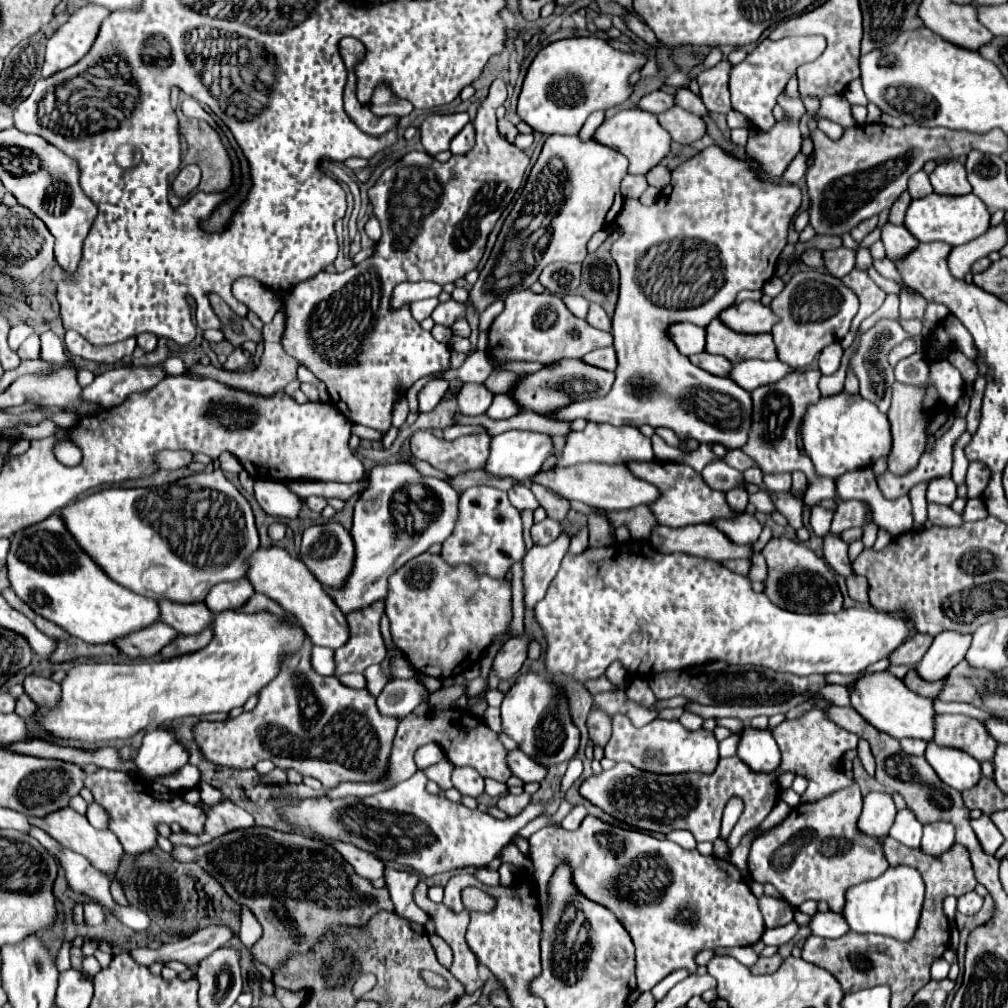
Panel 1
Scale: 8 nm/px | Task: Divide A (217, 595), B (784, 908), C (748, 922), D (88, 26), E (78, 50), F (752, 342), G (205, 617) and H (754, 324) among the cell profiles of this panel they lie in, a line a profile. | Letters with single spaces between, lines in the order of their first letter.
A
B
C
D E
F
G
H

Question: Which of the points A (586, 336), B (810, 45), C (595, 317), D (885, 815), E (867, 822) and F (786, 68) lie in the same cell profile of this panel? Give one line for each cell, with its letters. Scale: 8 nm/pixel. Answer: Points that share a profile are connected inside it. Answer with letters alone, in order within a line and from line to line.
A
B F
C
D E

